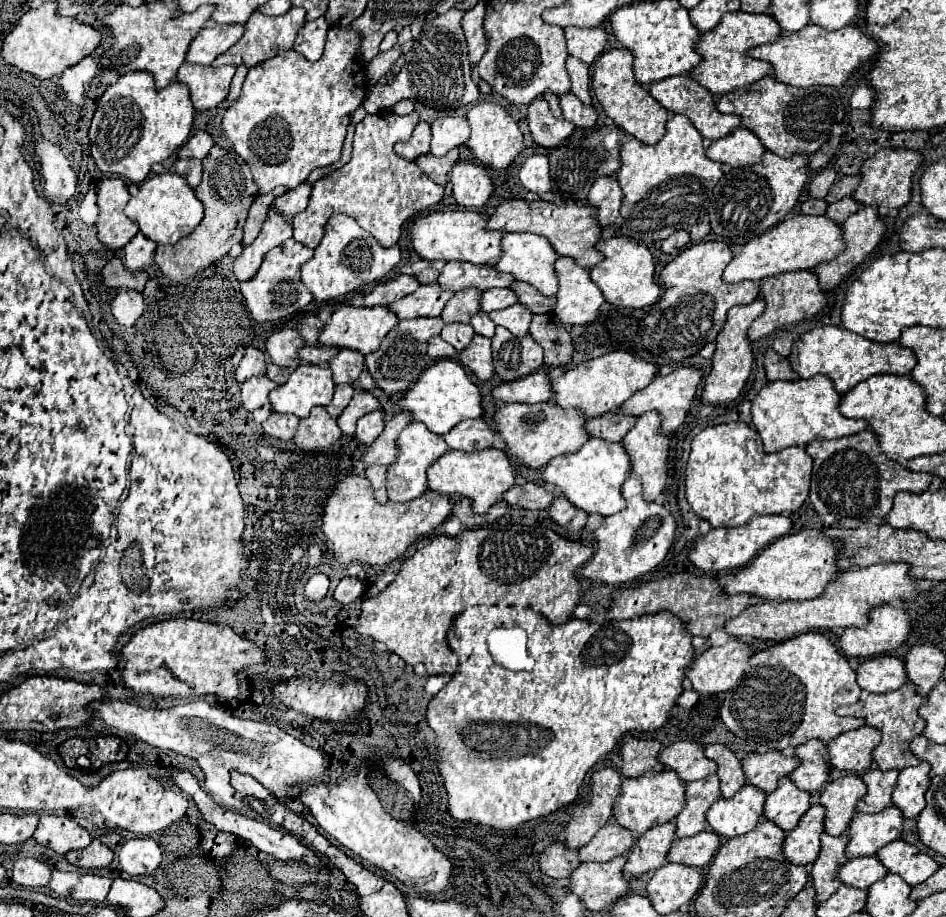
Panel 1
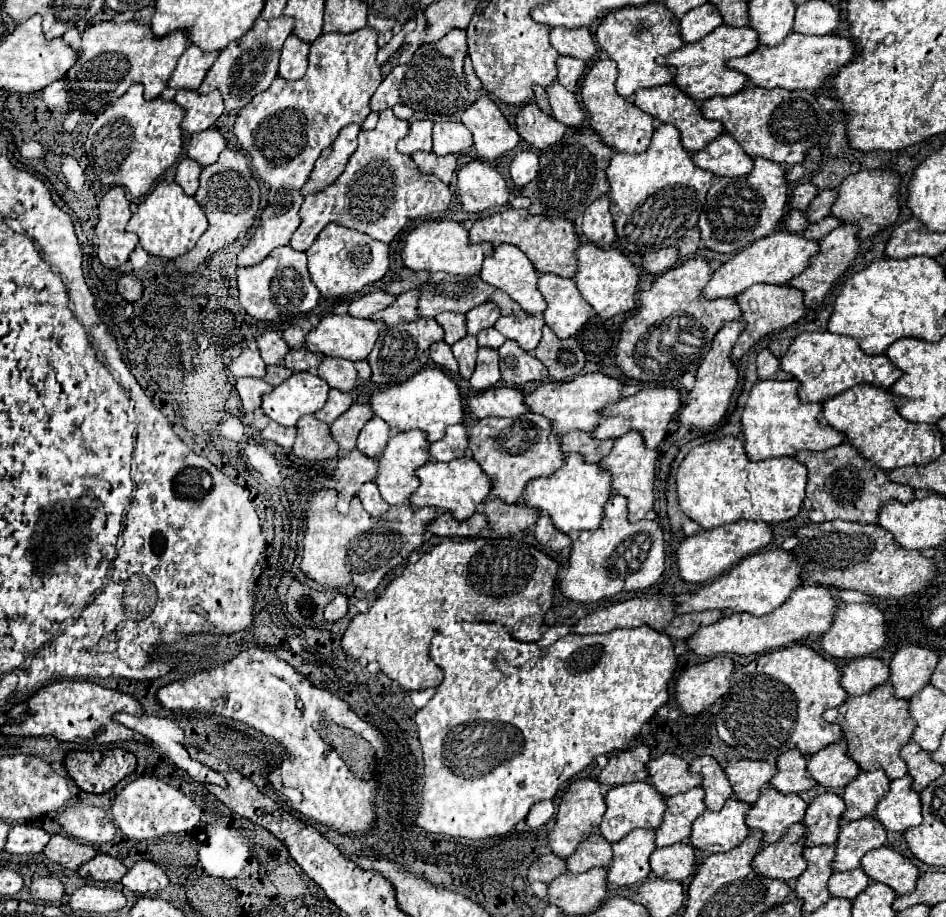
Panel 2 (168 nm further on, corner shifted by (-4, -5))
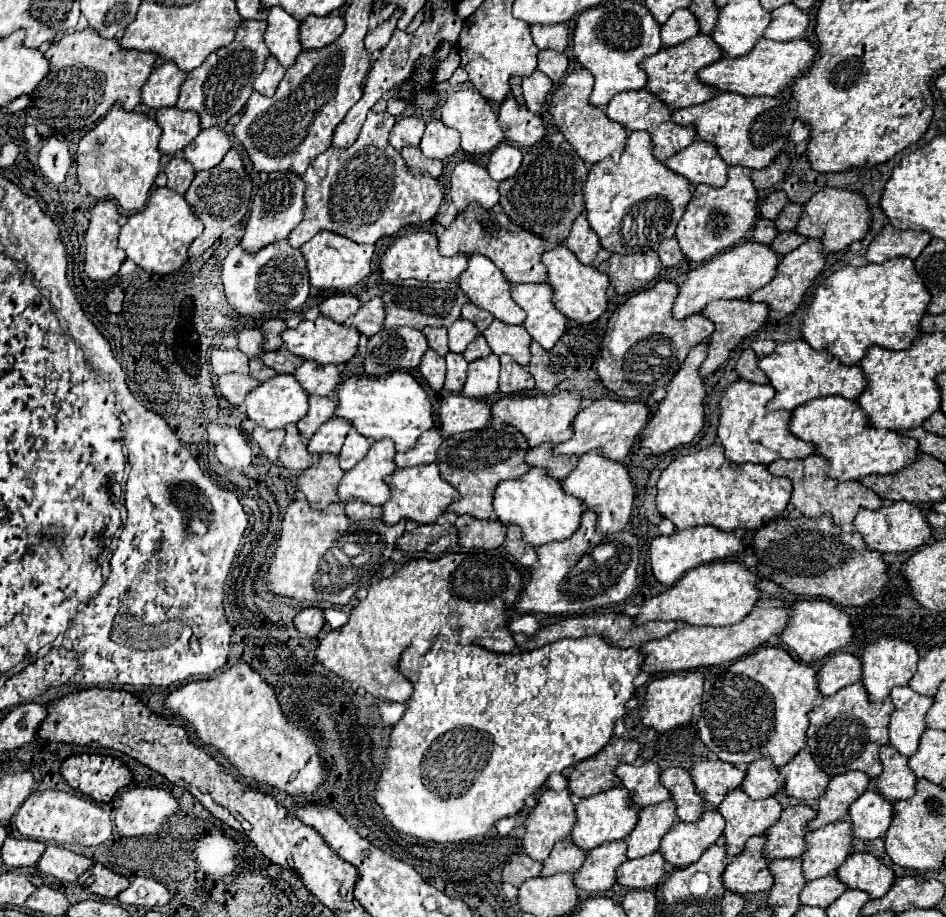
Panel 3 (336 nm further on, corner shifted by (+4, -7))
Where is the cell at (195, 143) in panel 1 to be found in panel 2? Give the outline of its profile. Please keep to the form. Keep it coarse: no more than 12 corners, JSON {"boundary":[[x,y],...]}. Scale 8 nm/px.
{"boundary":[[216,129],[196,133],[186,147],[190,159],[216,163],[226,147]]}

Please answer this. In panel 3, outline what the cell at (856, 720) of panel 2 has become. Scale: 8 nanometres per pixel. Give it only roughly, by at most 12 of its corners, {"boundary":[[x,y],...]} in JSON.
{"boundary":[[842,687],[808,713],[826,775],[880,775],[892,701]]}

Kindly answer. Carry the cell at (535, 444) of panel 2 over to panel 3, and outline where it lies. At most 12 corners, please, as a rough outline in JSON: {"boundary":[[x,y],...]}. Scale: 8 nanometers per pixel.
{"boundary":[[502,421],[448,437],[446,513],[492,519],[492,489],[520,477],[528,447]]}

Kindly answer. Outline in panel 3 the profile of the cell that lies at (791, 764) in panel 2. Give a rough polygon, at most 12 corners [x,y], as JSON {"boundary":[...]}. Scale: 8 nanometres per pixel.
{"boundary":[[772,761],[748,765],[740,789],[752,799],[774,795],[782,783]]}

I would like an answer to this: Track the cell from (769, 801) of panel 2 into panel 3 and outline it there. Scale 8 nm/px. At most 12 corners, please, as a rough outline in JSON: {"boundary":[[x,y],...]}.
{"boundary":[[728,791],[716,811],[724,817],[726,855],[762,835],[782,807],[774,797],[750,799]]}

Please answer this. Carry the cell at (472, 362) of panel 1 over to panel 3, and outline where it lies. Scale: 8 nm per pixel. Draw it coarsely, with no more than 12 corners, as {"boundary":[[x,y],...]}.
{"boundary":[[496,355],[468,367],[462,395],[484,399],[498,391]]}

